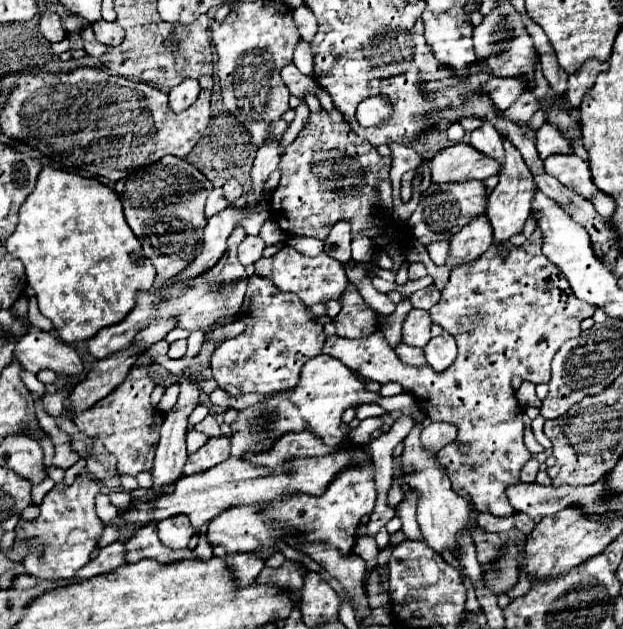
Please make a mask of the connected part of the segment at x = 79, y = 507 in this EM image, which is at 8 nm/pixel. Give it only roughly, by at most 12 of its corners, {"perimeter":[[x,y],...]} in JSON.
{"perimeter":[[80,475],[20,519],[16,543],[36,579],[70,579],[104,531],[98,481]]}

